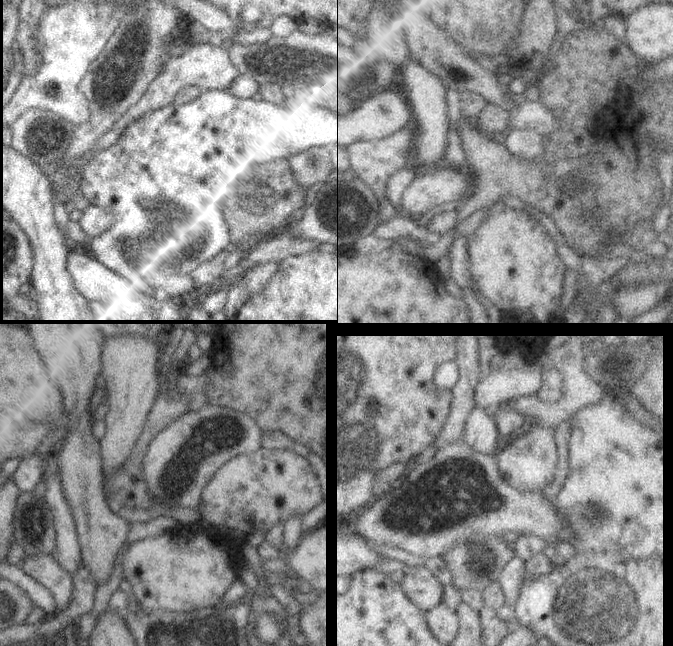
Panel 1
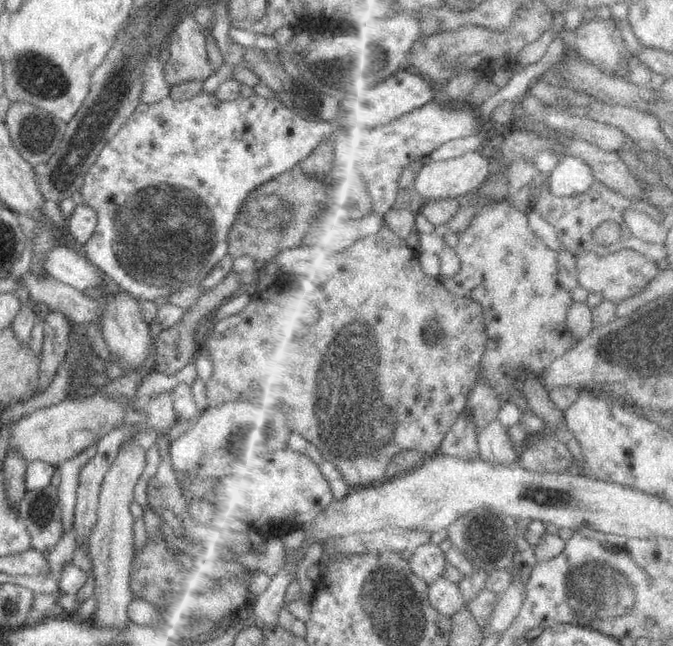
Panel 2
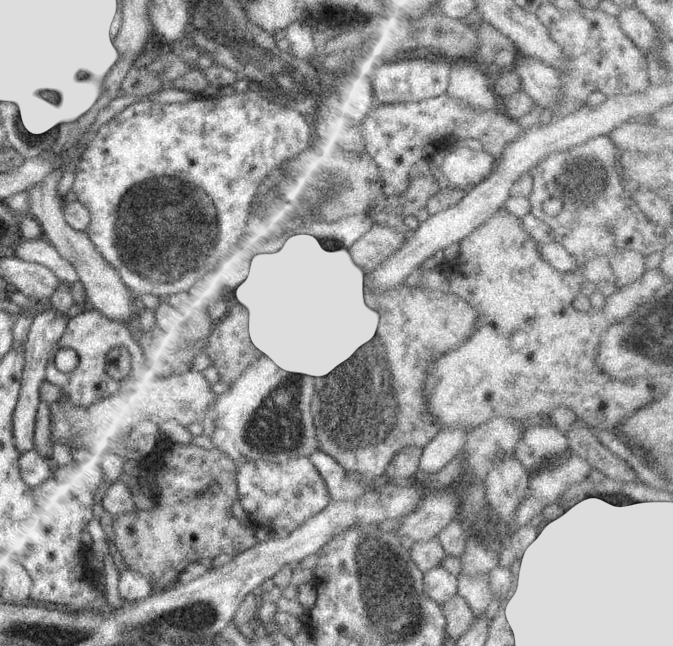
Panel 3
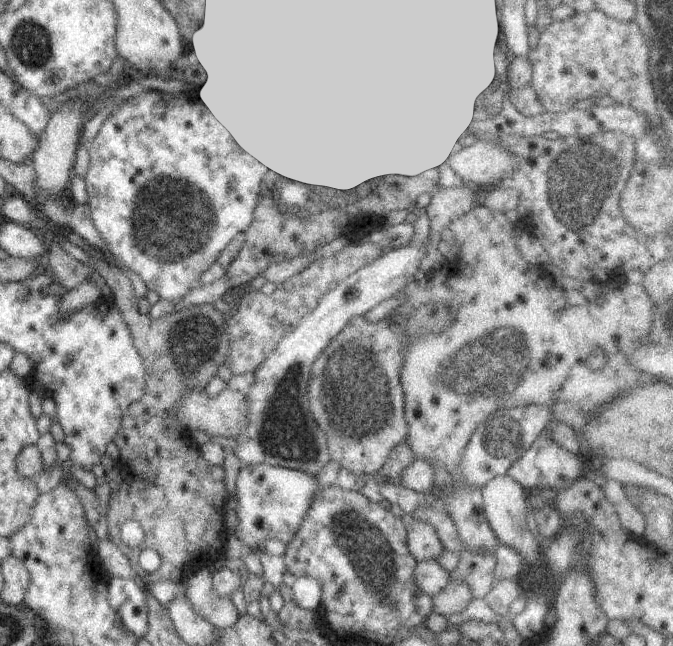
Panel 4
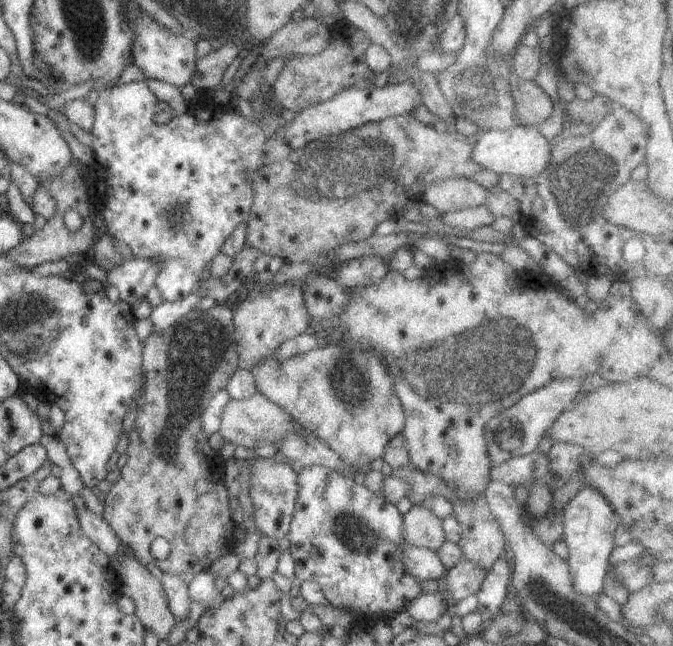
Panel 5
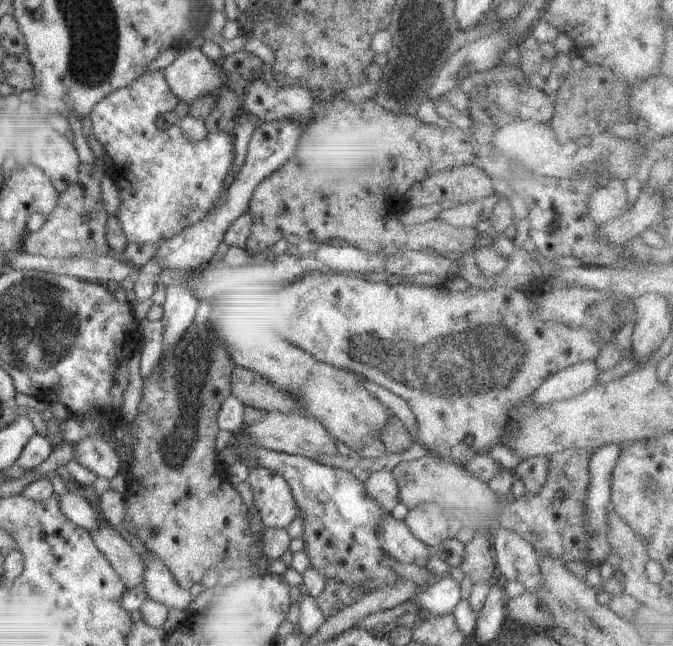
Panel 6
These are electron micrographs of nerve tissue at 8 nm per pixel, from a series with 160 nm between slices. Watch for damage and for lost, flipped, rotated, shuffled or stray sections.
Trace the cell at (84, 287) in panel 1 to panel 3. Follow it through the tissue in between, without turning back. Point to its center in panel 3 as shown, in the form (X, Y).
(37, 252)

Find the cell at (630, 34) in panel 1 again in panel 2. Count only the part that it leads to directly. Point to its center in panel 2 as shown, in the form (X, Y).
(659, 22)

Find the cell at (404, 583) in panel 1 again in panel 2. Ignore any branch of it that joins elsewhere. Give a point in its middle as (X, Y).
(427, 561)

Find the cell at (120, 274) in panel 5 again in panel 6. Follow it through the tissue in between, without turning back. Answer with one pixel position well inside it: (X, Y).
(271, 143)

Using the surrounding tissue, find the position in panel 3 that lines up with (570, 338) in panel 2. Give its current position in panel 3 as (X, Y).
(572, 339)

